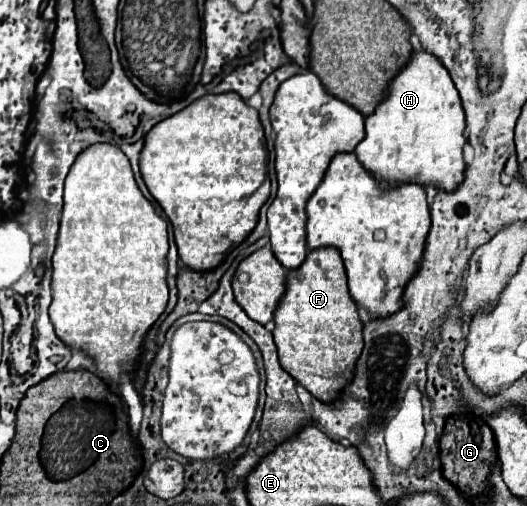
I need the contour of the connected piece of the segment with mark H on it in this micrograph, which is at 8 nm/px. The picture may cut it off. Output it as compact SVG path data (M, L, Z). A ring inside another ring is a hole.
M416 48L410 62L392 80L386 100L378 104L372 116L366 118L366 136L356 146L354 154L358 162L368 172L372 172L376 180L380 180L384 188L392 188L400 184L420 184L424 188L434 186L436 190L442 188L444 192L454 192L464 182L464 170L466 170L466 162L462 158L462 148L466 144L464 128L466 128L466 120L464 120L462 102L456 86L450 80L448 70L440 62L436 62L432 54Z

